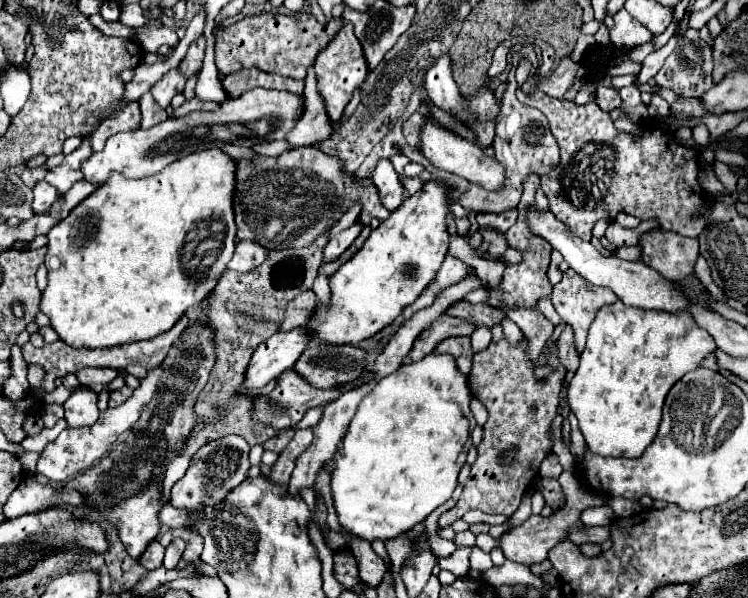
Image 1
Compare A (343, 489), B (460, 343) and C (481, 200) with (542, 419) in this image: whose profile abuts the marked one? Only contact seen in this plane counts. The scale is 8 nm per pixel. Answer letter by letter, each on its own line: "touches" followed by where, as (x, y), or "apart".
A: touches (469, 386)
B: touches (471, 364)
C: apart

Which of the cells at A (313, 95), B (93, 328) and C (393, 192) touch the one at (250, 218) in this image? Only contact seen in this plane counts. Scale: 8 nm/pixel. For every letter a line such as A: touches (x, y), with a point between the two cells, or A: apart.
A: touches (305, 145)
B: touches (233, 199)
C: touches (379, 195)

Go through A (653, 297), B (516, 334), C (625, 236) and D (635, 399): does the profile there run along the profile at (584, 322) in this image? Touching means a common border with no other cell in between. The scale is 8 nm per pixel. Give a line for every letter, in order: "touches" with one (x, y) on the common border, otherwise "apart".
A: touches (593, 283)
B: apart
C: apart
D: touches (592, 322)

